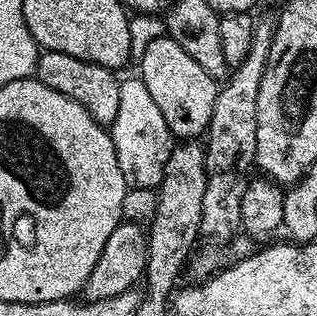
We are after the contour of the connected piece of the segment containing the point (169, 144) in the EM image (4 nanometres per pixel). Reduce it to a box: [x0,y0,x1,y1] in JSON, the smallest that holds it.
[108,77,176,191]

